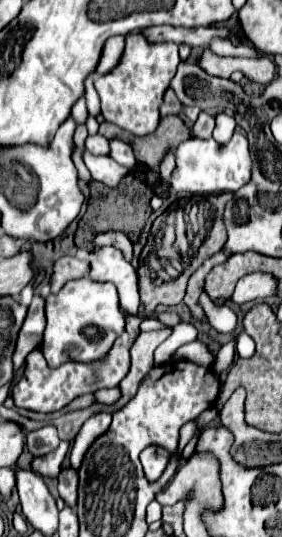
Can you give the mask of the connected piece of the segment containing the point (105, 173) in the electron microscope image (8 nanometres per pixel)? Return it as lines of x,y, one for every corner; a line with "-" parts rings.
89,151
83,153
83,161
87,169
91,171
91,177
95,181
101,181
107,187
117,187
121,179
129,173
125,167
115,163
111,157
97,157
97,155
91,155

